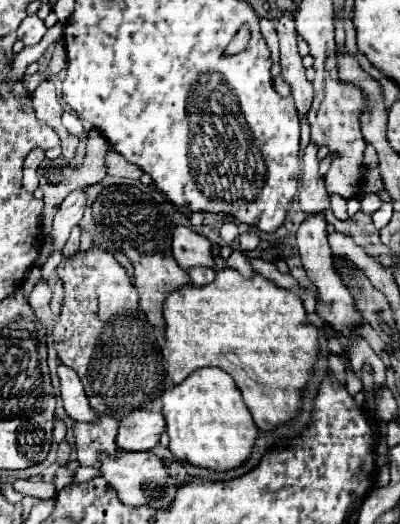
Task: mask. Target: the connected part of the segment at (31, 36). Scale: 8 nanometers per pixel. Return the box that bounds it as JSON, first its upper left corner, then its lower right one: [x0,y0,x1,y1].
[18,16,46,46]

